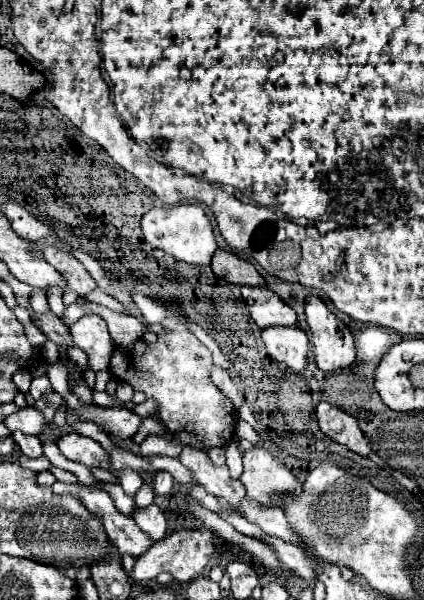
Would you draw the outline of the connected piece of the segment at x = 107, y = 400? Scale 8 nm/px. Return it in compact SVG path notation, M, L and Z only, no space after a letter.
M107 390L105 392L95 392L93 394L93 402L97 402L99 406L105 406L105 408L111 408L111 406L121 406L121 402L119 402L119 398L117 396L111 396Z

